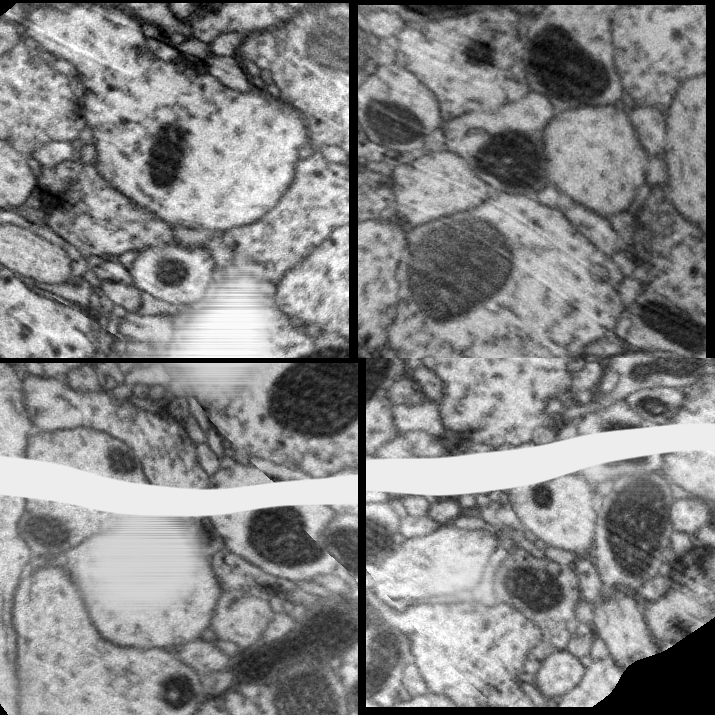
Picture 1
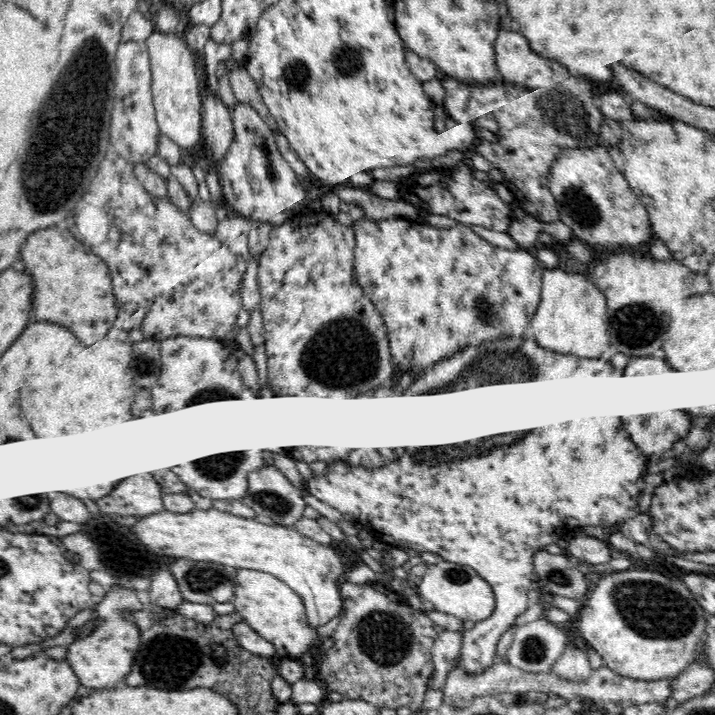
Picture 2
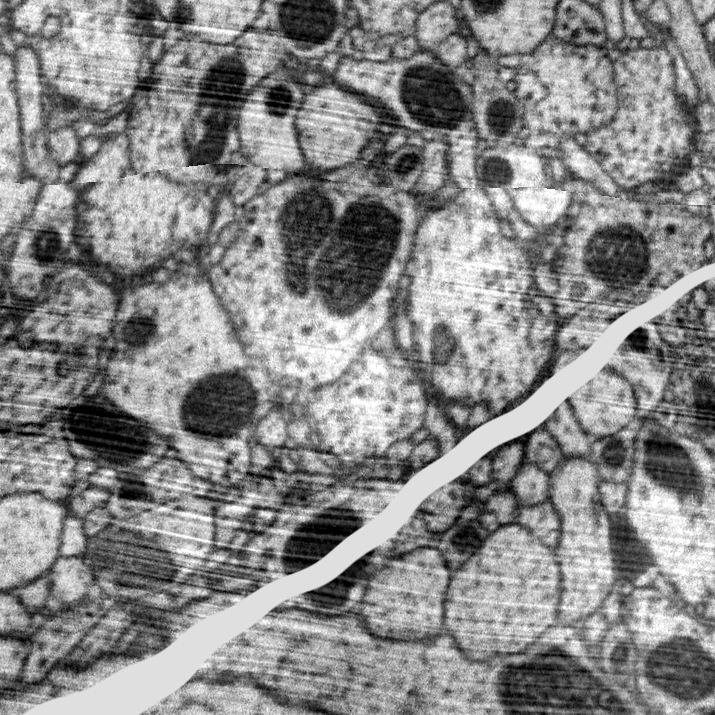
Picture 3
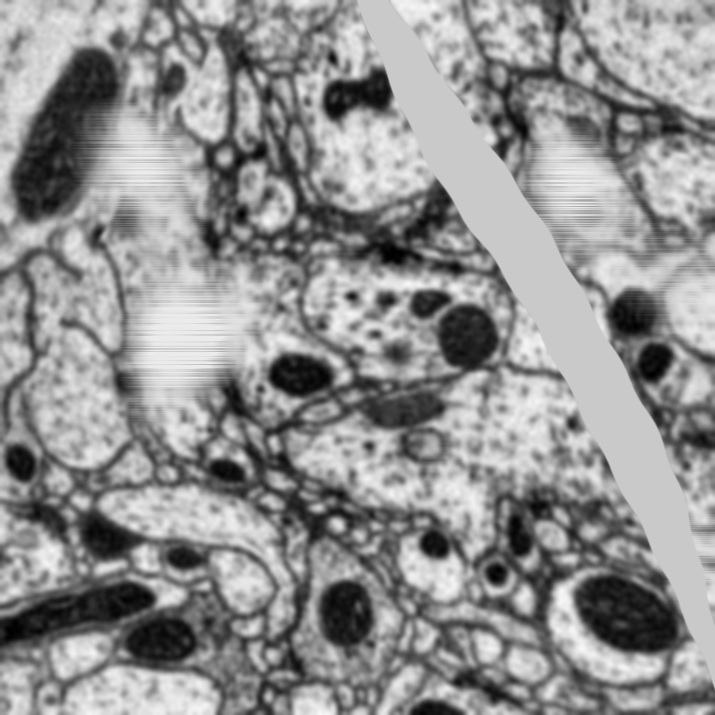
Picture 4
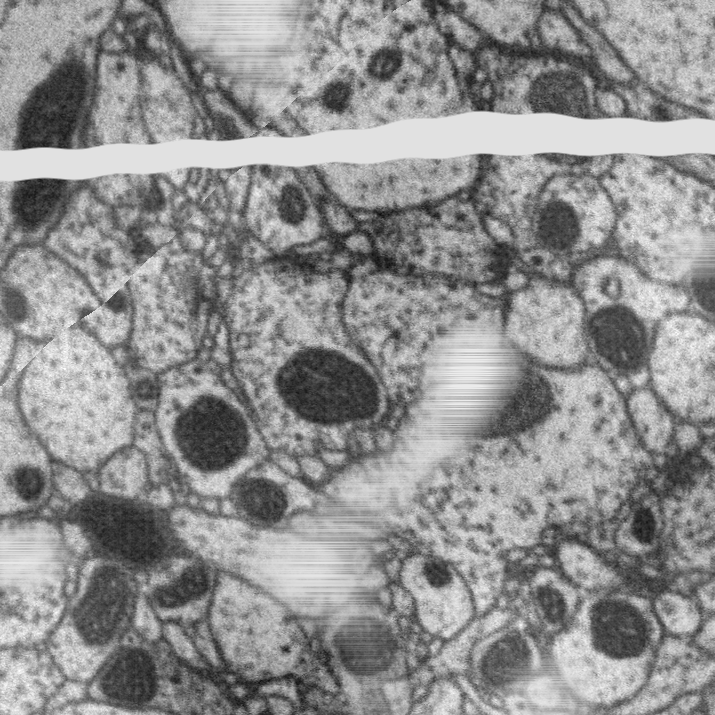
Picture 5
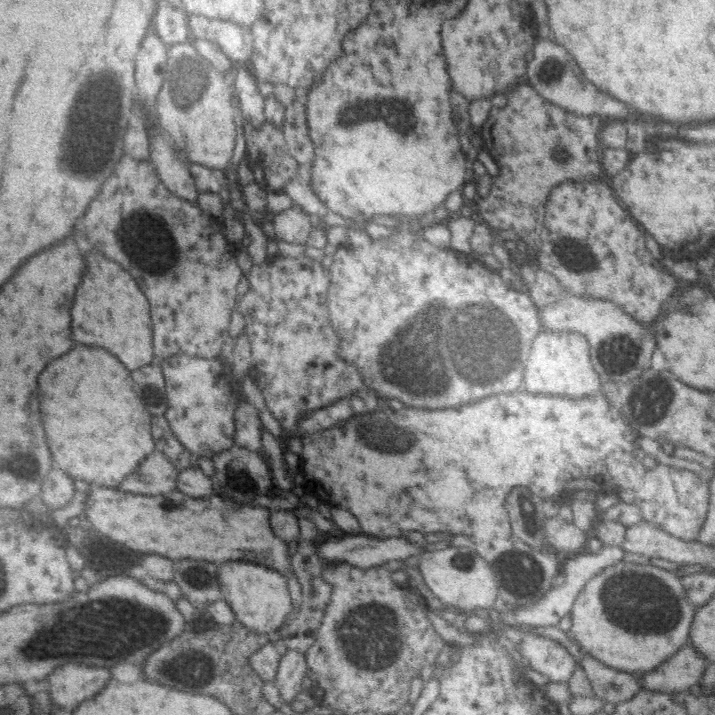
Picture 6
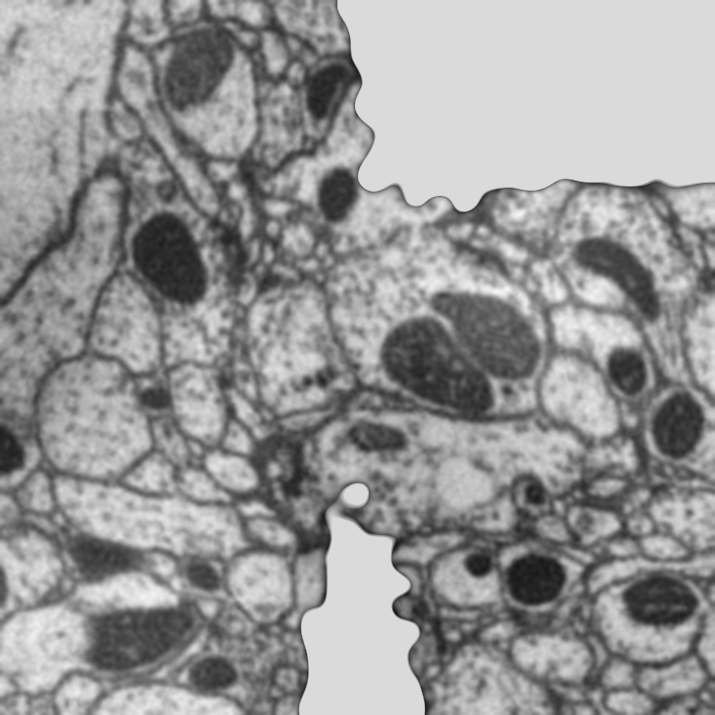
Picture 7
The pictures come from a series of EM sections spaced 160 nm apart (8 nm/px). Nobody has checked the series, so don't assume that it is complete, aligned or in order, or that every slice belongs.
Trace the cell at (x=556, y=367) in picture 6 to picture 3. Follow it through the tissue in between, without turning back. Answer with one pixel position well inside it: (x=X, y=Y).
(x=335, y=121)

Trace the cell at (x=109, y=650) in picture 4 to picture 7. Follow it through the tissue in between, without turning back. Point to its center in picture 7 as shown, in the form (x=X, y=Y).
(x=75, y=697)

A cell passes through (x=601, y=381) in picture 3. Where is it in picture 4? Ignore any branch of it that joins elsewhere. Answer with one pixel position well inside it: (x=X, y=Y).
(x=243, y=582)

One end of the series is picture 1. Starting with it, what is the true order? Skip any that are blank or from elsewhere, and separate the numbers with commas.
1, 5, 2, 4, 6, 7, 3

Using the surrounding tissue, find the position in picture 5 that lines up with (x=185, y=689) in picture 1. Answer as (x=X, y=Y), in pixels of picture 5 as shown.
(x=29, y=495)

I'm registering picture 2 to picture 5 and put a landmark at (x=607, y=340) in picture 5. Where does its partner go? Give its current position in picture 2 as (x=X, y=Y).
(x=620, y=321)

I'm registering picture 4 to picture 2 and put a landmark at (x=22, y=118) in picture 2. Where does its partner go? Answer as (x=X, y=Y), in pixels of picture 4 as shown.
(x=13, y=119)

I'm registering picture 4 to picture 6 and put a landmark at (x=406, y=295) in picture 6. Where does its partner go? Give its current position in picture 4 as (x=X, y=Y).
(x=396, y=293)

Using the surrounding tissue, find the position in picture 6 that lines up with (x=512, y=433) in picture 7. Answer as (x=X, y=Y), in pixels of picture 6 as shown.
(x=500, y=429)

